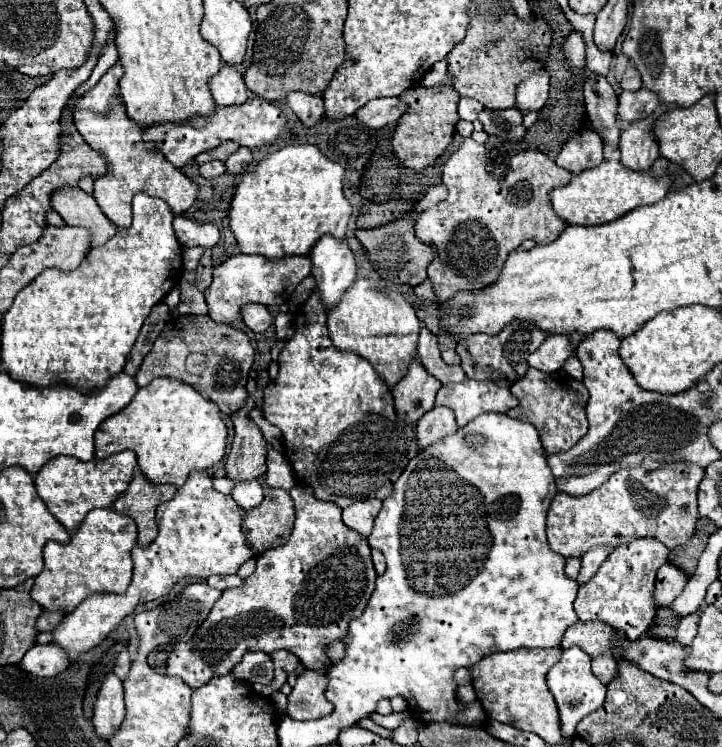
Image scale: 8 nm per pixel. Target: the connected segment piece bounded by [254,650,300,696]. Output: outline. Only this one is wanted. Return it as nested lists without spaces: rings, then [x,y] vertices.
[[[288,650],[272,652],[270,658],[272,658],[272,662],[274,662],[274,682],[272,682],[272,686],[254,686],[254,690],[256,690],[258,694],[262,694],[262,696],[270,696],[272,692],[280,690],[280,686],[286,682],[286,676],[288,676],[290,672],[294,672],[294,670],[300,668],[298,658],[296,658],[292,652],[288,652]]]

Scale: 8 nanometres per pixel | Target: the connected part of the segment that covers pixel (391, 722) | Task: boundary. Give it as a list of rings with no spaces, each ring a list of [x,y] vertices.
[[[402,712],[402,714],[388,714],[388,716],[380,716],[380,714],[370,714],[370,718],[376,722],[376,724],[380,724],[380,726],[384,726],[384,728],[388,728],[388,730],[392,730],[392,728],[396,728],[404,718],[408,718],[410,714],[408,712]]]

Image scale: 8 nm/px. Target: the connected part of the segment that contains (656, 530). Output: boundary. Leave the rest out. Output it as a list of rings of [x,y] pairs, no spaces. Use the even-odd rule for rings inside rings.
[[[668,462],[658,470],[644,470],[644,466],[620,468],[586,496],[558,492],[546,516],[548,544],[566,558],[582,556],[594,544],[620,546],[640,536],[652,536],[664,546],[676,548],[694,534],[698,520],[696,490],[702,478],[704,468],[698,464]],[[644,490],[650,494],[644,494]]]

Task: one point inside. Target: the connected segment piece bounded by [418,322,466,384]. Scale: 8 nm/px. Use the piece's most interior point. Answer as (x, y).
(428, 351)

